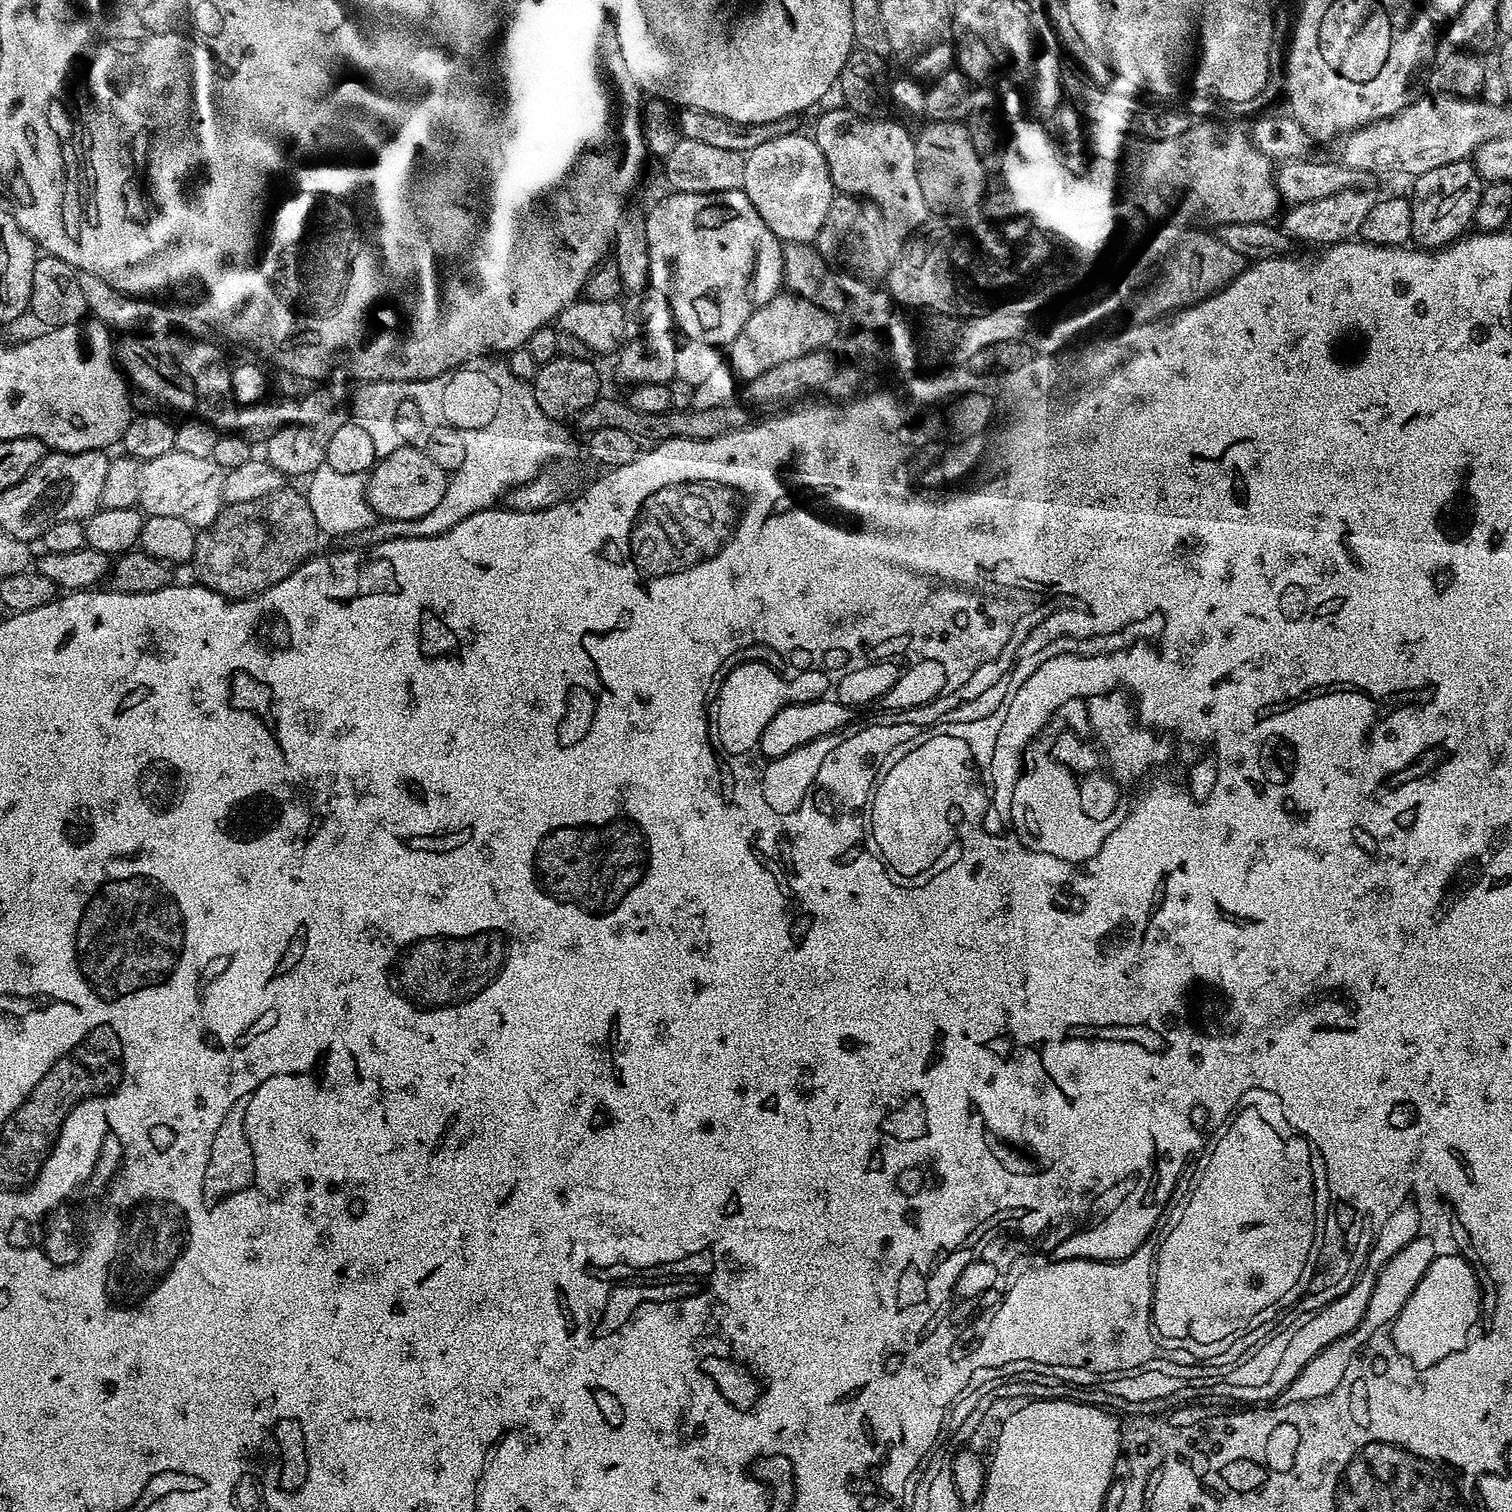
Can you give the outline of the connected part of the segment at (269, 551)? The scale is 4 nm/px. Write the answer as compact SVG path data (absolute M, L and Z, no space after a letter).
M291 486L279 488L274 494L254 498L254 502L238 502L220 509L218 518L209 528L199 529L196 538L195 579L204 587L217 592L226 600L249 600L251 596L270 590L286 578L299 564L312 559L316 548L318 529L310 502L303 491L295 492Z

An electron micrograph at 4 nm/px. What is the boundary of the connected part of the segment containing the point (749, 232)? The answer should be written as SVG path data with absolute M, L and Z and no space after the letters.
M743 190L690 194L669 191L646 212L646 239L649 243L649 281L664 295L672 316L690 340L728 346L737 338L747 320L784 284L782 242L762 222L758 210Z

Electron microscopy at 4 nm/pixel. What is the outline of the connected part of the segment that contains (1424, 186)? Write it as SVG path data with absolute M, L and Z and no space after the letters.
M1468 160L1450 162L1446 166L1438 166L1434 170L1426 170L1426 174L1415 177L1411 181L1412 193L1412 238L1411 243L1424 250L1444 250L1448 245L1461 239L1473 227L1472 219L1474 210L1478 210L1480 195L1486 187L1485 181L1481 180L1476 173L1475 163Z

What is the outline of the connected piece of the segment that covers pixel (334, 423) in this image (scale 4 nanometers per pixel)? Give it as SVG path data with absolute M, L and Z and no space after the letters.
M316 386L313 392L308 392L304 397L299 397L298 422L288 424L285 428L279 428L266 442L266 459L273 464L286 478L303 476L308 478L318 465L324 463L326 458L326 446L330 446L332 437L343 424L349 423L350 408L347 403L340 401L336 392L328 388Z

